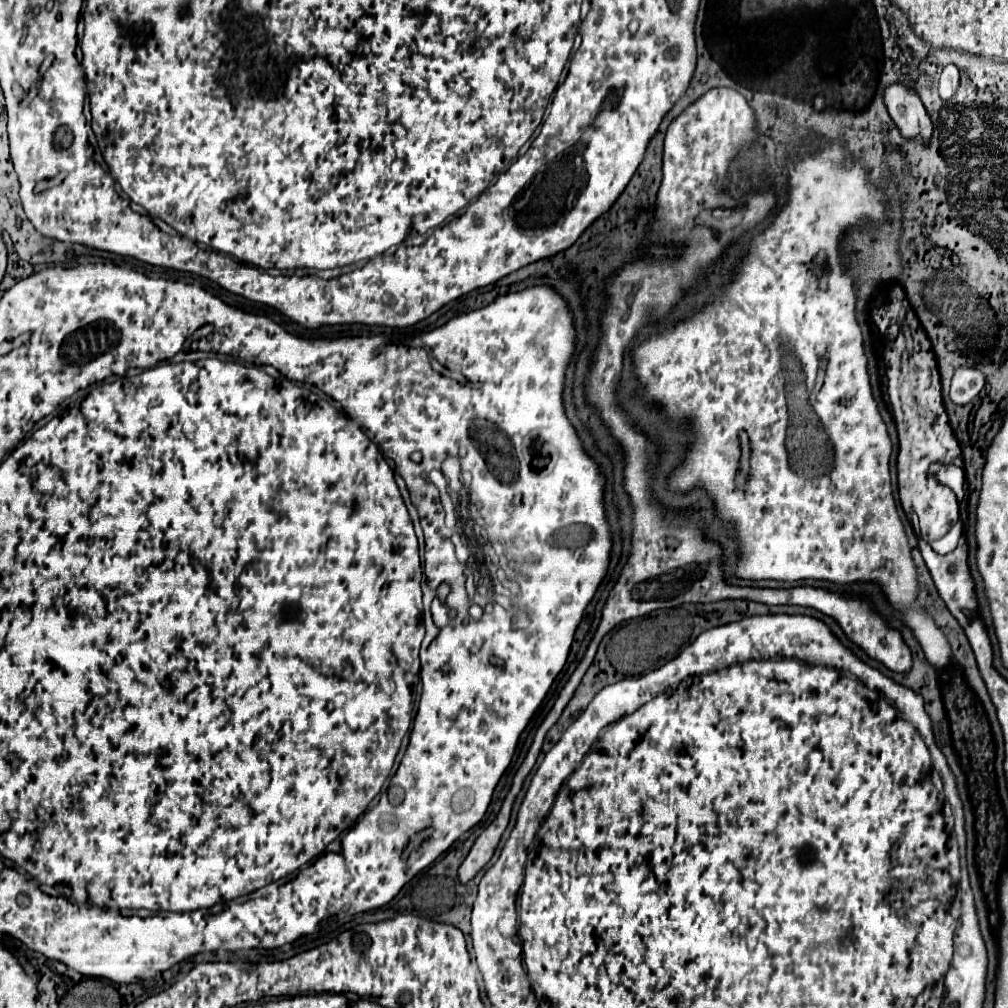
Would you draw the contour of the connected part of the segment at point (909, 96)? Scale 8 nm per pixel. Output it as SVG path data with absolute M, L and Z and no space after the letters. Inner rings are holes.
M901 82L891 84L885 88L883 102L889 110L889 116L893 118L893 122L897 124L897 128L905 138L913 138L913 136L931 138L933 126L915 90L907 88Z

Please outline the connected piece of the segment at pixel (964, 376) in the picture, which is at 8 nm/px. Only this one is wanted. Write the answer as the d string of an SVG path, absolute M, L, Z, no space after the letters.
M959 366L951 380L951 400L959 406L969 404L985 386L985 376L975 366Z

